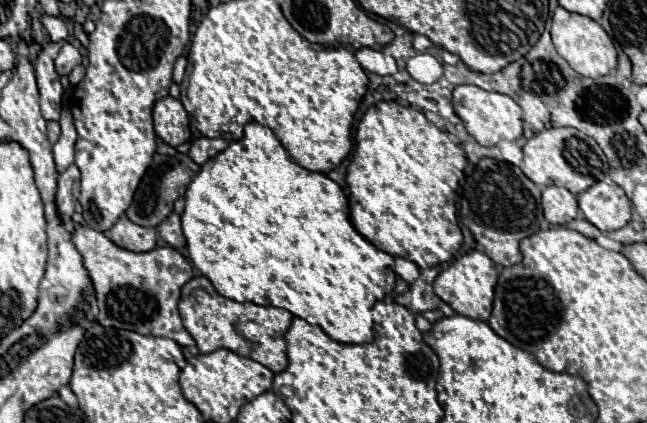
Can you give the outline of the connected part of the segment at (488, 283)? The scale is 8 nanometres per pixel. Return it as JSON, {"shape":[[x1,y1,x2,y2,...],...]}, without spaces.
{"shape":[[468,252,456,258,446,270,438,274,434,280,434,292,454,308,454,312,474,318,474,320,488,320,492,314,492,300,494,300,494,286,498,280,496,264,484,252]]}

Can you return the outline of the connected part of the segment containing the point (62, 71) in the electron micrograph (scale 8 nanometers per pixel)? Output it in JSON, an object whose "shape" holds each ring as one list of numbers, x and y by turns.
{"shape":[[66,46,66,48,60,48,56,60,54,60,54,66,56,66,56,72,60,76,68,76,72,72,74,66,78,66,82,62,82,54,74,48,74,46]]}

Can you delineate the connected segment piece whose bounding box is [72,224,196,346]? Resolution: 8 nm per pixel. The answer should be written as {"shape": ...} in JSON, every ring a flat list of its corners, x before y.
{"shape":[[74,224,72,242,82,256,84,268,94,284,98,298,98,322,102,326,134,330,146,336,164,336,180,346,194,346,196,342,182,326,178,314,180,288,194,276,192,264,172,246,158,246,150,252,130,252,116,246,102,232,88,226]]}

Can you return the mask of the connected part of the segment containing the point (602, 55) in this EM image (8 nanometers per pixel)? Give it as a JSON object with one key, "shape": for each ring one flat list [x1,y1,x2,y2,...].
{"shape":[[558,6,554,10,554,16,552,16,550,34,552,34,552,42,554,42,556,52,582,76,588,76,588,78,606,76,618,64,614,42,604,32,604,28,596,20,592,20,588,16,574,14,574,12,568,12,568,10]]}

